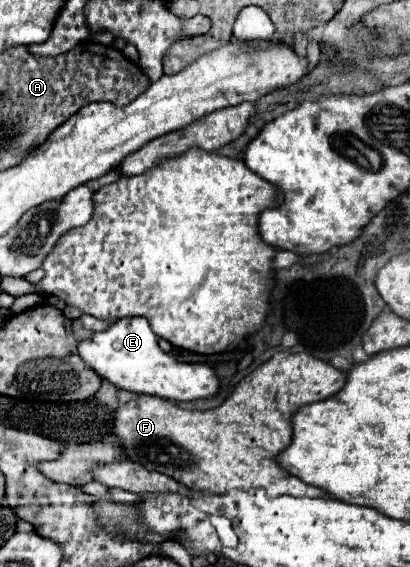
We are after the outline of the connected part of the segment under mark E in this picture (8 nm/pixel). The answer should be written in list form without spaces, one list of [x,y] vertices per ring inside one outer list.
[[[135,316],[135,318],[121,318],[117,320],[109,330],[105,332],[95,332],[89,340],[79,342],[79,356],[103,378],[109,380],[111,384],[115,384],[121,390],[129,390],[135,394],[151,394],[157,398],[165,398],[165,400],[175,400],[175,402],[183,402],[183,400],[197,400],[197,398],[211,398],[217,396],[219,392],[219,376],[215,376],[215,370],[207,364],[185,364],[185,362],[177,362],[171,354],[165,354],[159,344],[157,344],[157,336],[153,334],[147,318]]]

